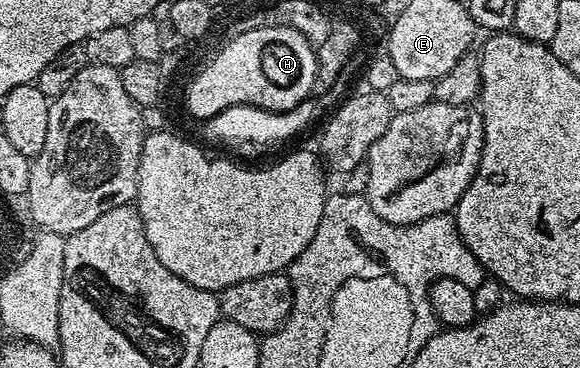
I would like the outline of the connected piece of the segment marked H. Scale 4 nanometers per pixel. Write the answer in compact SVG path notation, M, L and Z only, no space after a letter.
M286 28L253 29L244 38L232 43L216 63L212 63L208 71L196 79L196 86L192 87L192 94L186 97L186 103L197 113L198 121L208 120L231 106L254 106L262 110L286 112L312 95L315 71L316 52L302 33Z

